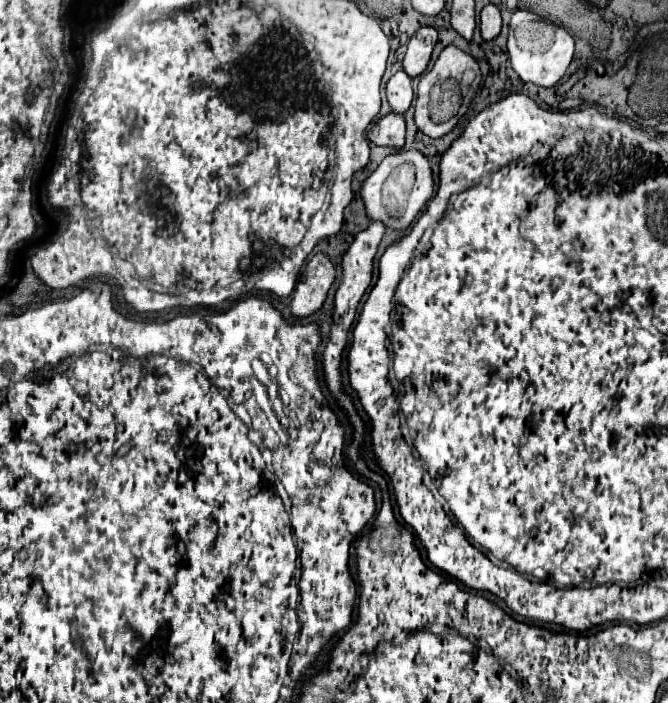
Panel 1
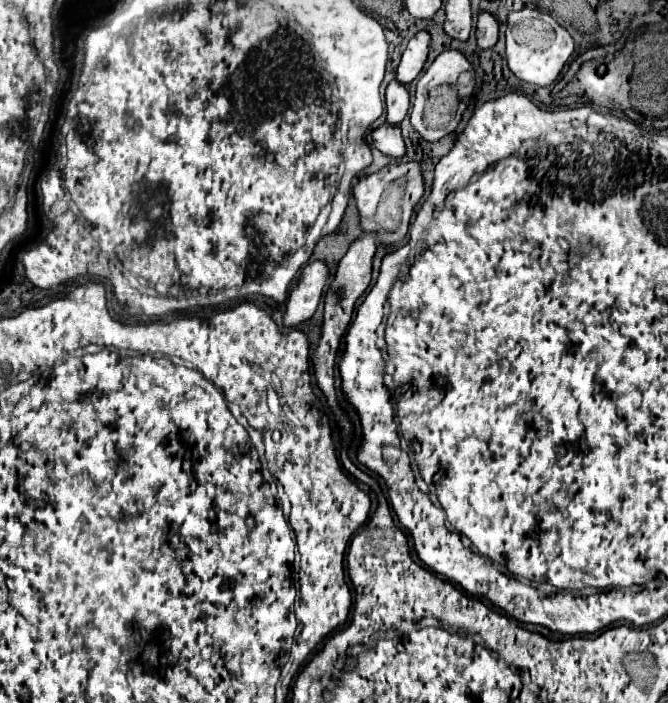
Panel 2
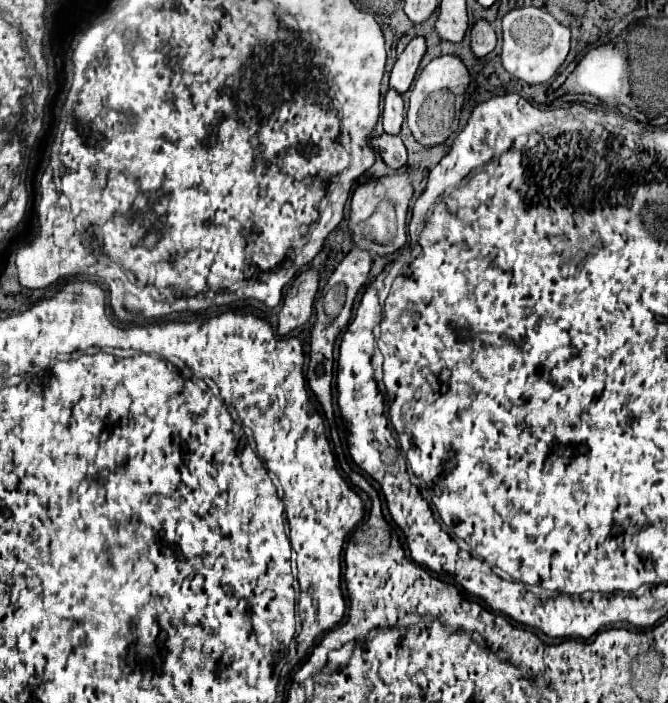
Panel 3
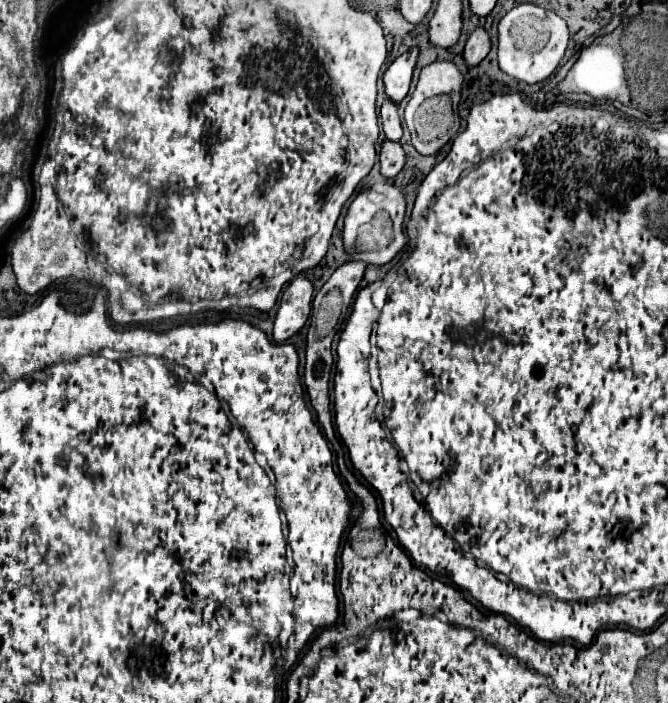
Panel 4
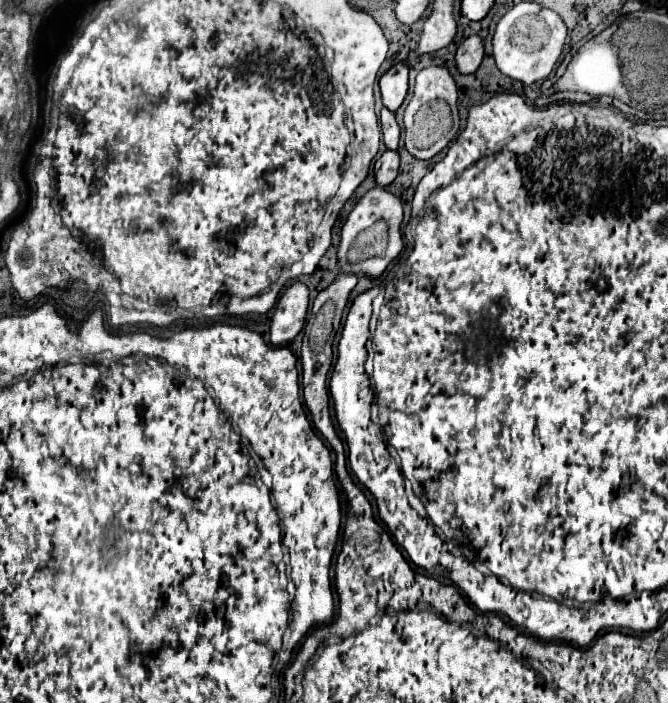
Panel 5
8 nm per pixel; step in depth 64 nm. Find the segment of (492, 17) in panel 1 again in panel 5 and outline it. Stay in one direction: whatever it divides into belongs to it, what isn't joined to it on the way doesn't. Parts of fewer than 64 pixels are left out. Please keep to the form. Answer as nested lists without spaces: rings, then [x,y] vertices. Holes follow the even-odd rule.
[[[480,36],[466,38],[456,50],[456,70],[460,74],[474,74],[484,58],[484,46]]]

